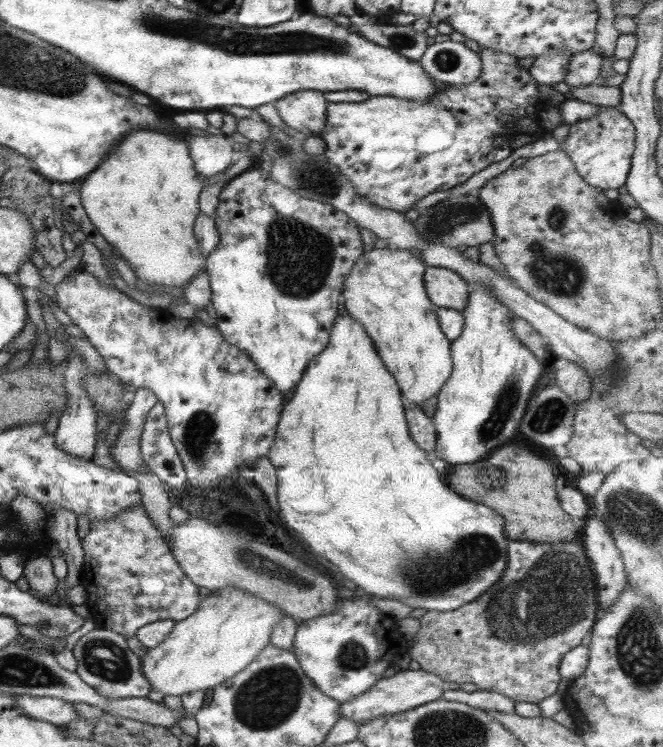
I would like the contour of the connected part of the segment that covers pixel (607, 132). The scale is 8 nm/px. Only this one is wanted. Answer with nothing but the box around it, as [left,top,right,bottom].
[560,107,635,191]

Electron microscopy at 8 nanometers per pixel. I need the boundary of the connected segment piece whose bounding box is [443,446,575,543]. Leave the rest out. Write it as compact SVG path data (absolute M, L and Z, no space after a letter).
M504 446L493 452L495 454L485 460L448 465L443 474L448 486L461 498L495 510L495 514L503 519L503 536L509 541L573 541L575 527L572 518L560 507L557 492L560 478L553 472L551 464L515 446Z

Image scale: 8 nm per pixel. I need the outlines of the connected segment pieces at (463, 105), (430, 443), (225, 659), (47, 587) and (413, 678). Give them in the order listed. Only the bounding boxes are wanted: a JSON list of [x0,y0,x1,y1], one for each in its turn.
[[316,47,549,212],[404,403,436,454],[141,587,285,697],[22,556,58,598],[339,670,448,726]]

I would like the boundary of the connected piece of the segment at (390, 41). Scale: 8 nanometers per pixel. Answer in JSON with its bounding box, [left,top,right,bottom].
[348,13,428,61]

